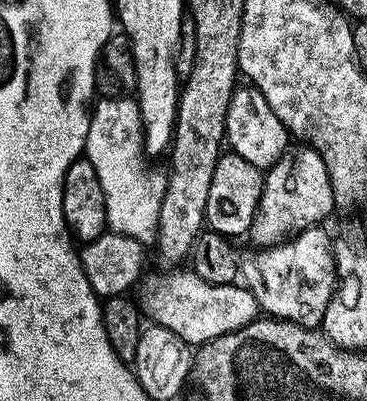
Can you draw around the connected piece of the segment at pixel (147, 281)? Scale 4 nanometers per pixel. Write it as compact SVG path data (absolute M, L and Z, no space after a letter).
M187 269L141 273L134 286L134 301L149 323L170 328L183 342L199 344L237 330L257 317L258 303L251 289L243 290L240 284L214 284L195 269Z

